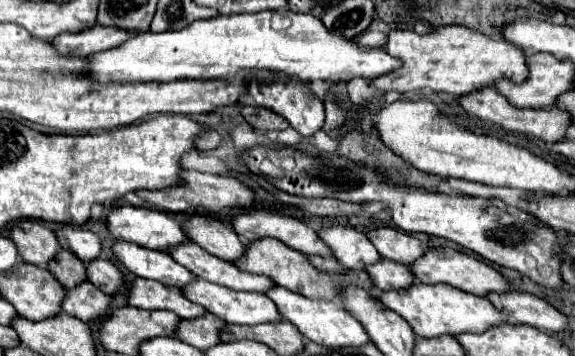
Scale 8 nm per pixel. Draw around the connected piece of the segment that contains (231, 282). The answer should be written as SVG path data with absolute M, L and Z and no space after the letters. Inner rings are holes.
M197 243L181 245L181 249L169 249L169 255L173 255L177 263L185 265L197 277L201 277L201 279L205 279L209 283L217 283L217 285L229 287L233 291L267 293L267 291L271 291L277 285L277 283L271 281L271 277L253 275L253 273L241 271L237 265L207 253Z

